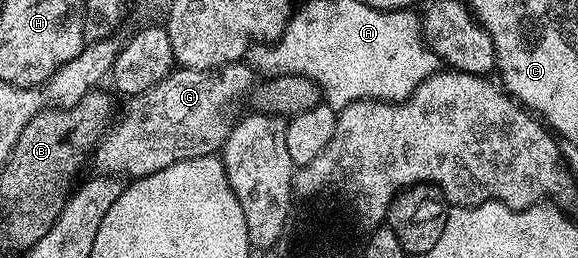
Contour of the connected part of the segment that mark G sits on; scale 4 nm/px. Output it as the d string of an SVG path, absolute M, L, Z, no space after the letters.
M238 62L224 64L222 68L195 70L194 68L178 67L164 76L151 90L141 96L130 96L124 102L125 109L121 117L112 121L111 127L97 141L91 152L93 164L102 177L136 178L150 176L175 162L183 162L191 158L203 158L220 153L225 147L231 130L243 115L241 107L245 99L250 99L254 91L255 73L248 63Z

